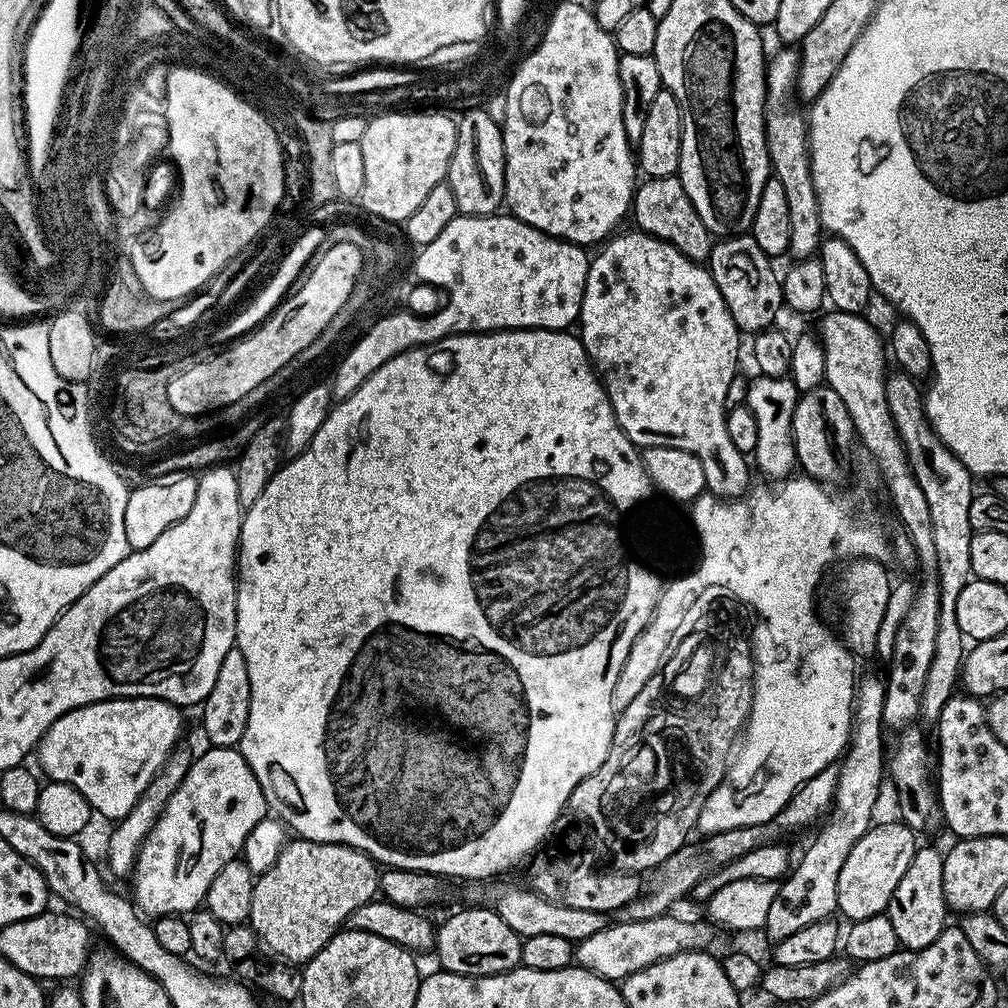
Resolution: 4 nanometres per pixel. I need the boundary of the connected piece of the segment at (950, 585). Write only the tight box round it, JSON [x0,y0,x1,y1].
[886,370,974,722]

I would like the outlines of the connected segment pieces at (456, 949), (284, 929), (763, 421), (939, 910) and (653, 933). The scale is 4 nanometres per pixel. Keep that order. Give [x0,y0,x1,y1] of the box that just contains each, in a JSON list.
[[434,906,522,976],[248,839,381,966],[747,375,798,482],[886,847,950,950],[575,914,717,982]]

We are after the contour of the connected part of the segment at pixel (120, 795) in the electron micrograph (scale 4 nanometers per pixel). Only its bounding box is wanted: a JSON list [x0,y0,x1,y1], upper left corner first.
[38,696,184,822]

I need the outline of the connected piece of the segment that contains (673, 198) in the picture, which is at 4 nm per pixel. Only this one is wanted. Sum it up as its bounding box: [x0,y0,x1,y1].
[630,175,714,262]

